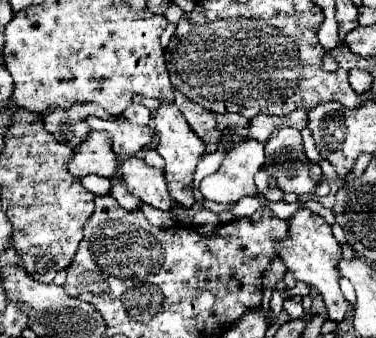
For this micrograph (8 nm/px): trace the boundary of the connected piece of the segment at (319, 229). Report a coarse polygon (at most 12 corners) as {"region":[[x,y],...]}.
{"region":[[307,206],[277,240],[277,256],[315,286],[327,318],[349,310],[337,276],[341,246]]}

